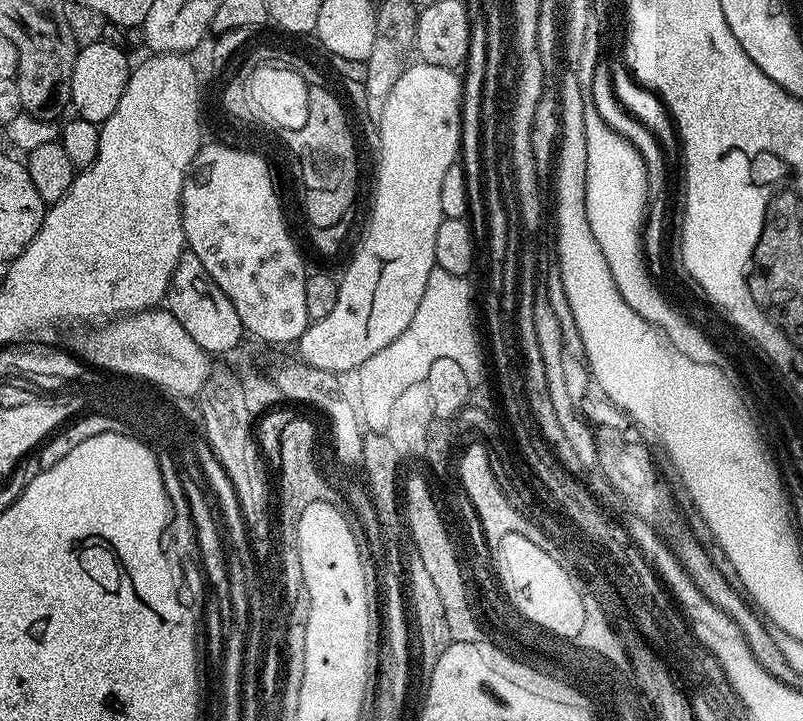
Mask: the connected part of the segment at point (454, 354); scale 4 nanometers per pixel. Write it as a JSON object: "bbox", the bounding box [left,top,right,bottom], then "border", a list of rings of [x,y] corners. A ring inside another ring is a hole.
{"bbox":[358,268,482,419],"border":[[[441,268],[432,269],[422,302],[418,302],[418,310],[414,310],[414,318],[410,318],[410,326],[406,326],[406,330],[402,330],[402,334],[398,334],[390,346],[378,350],[378,354],[370,354],[362,366],[362,373],[368,380],[360,384],[358,408],[365,419],[385,417],[394,404],[394,398],[409,393],[410,388],[423,381],[430,371],[430,362],[438,356],[458,360],[456,366],[468,376],[468,368],[464,368],[464,364],[472,364],[472,360],[482,356],[482,349],[476,345],[472,288],[468,282],[465,277],[446,274],[446,270]]]}

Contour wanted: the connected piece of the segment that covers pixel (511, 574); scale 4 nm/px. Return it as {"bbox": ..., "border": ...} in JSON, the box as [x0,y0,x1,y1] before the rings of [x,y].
{"bbox":[494,534,584,638],"border":[[[506,534],[494,549],[494,558],[500,564],[500,577],[503,584],[508,584],[508,592],[512,592],[512,600],[516,600],[518,607],[524,608],[527,616],[532,616],[532,620],[540,620],[540,624],[548,624],[548,628],[556,628],[556,632],[562,632],[567,638],[578,636],[584,618],[583,598],[578,594],[570,574],[566,574],[566,570],[562,570],[562,566],[554,562],[554,558],[550,558],[540,544],[534,545],[531,535]]]}

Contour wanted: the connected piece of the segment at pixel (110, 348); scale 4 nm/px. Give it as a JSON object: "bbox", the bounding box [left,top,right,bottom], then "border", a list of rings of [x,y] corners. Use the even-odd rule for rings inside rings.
{"bbox":[82,306,214,397],"border":[[[160,306],[150,308],[146,312],[133,312],[131,316],[119,317],[103,325],[99,330],[89,332],[92,333],[85,338],[84,352],[82,351],[83,359],[89,365],[97,364],[100,368],[121,372],[124,378],[151,377],[152,380],[158,381],[156,388],[160,392],[173,392],[176,396],[199,397],[214,368],[214,364],[208,361],[211,360],[209,353],[204,352],[202,346],[198,346],[198,342],[194,342],[194,338],[186,334],[186,330],[182,330],[182,322],[178,322],[178,318],[174,318],[172,312]]]}

